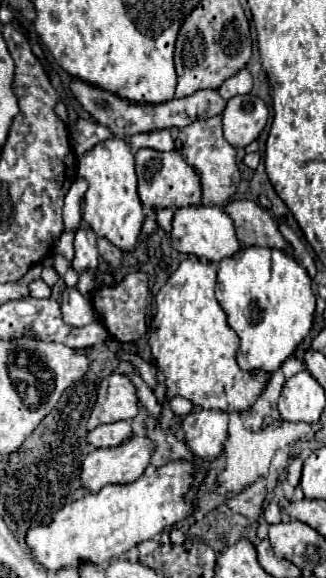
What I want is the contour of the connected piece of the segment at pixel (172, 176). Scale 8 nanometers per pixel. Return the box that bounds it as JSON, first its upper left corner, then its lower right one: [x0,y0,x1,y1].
[135,149,201,211]

